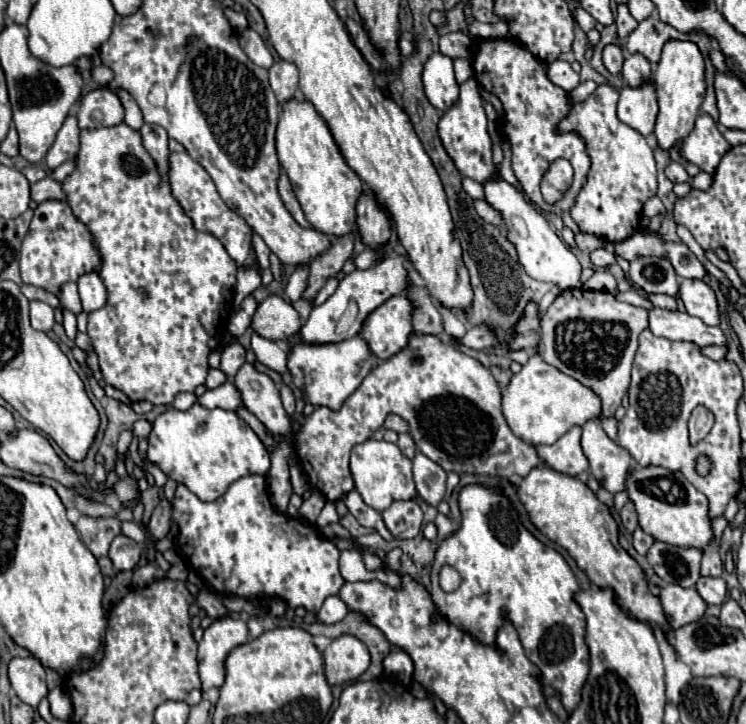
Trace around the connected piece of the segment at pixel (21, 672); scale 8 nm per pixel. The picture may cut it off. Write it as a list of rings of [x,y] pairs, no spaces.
[[[33,656],[13,658],[9,662],[9,680],[15,694],[31,708],[37,708],[41,698],[47,696],[45,670]]]

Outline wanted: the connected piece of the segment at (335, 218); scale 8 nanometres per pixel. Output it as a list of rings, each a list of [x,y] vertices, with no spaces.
[[[293,98],[283,106],[277,126],[277,154],[305,218],[317,232],[339,236],[355,230],[355,204],[363,192],[363,182],[347,166],[327,122],[319,116],[311,102],[299,102]]]

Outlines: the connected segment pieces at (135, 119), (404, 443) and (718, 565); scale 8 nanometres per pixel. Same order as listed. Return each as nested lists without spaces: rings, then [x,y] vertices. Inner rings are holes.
[[[123,88],[115,90],[115,94],[119,96],[119,100],[121,100],[123,108],[125,108],[125,122],[127,122],[131,128],[139,130],[139,128],[143,126],[143,116],[141,116],[141,110],[139,110],[137,102],[135,102],[135,100],[127,94],[127,90],[123,90]]]
[[[399,434],[397,446],[399,446],[399,450],[401,450],[409,460],[413,460],[413,456],[415,456],[415,442],[411,440],[409,434]]]
[[[711,544],[707,550],[703,550],[703,562],[701,562],[701,576],[721,576],[723,562],[719,554],[719,546]]]

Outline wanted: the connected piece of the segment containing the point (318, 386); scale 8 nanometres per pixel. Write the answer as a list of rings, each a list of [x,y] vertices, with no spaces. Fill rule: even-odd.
[[[363,338],[331,342],[331,346],[307,346],[307,342],[291,342],[287,348],[287,370],[291,374],[291,380],[303,392],[303,400],[315,408],[327,406],[329,410],[339,410],[373,366],[375,356]]]

